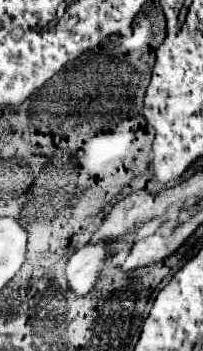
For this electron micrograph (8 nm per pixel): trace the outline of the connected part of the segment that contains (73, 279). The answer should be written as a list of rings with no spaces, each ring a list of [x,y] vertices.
[[[128,239],[116,243],[110,241],[110,245],[108,241],[86,243],[82,249],[78,249],[66,265],[66,279],[72,291],[76,291],[78,295],[88,293],[94,287],[106,259],[110,259],[114,253],[120,253],[122,249],[128,249]]]

